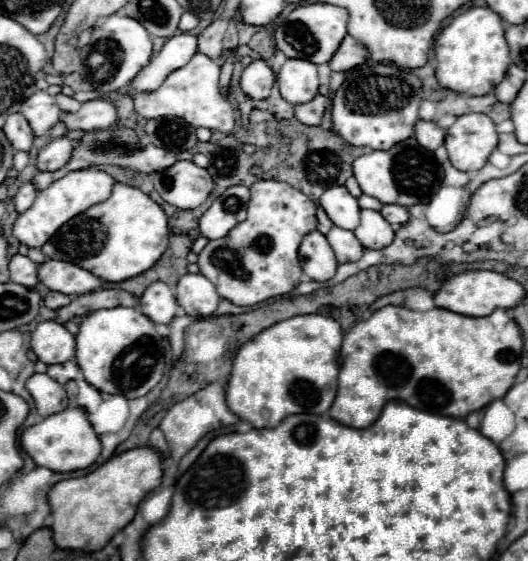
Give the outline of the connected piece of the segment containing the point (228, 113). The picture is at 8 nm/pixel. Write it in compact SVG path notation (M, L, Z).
M194 54L192 60L166 76L166 80L154 92L140 92L134 96L134 108L144 118L164 118L178 116L194 128L210 128L220 132L230 132L234 128L234 112L230 102L220 94L218 86L220 66L204 54Z

